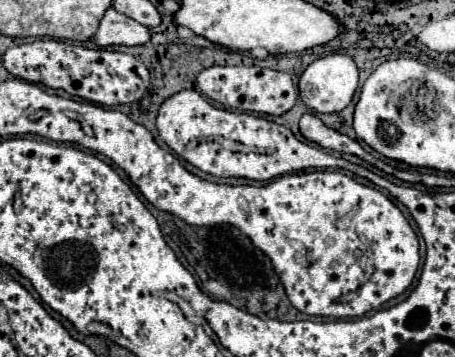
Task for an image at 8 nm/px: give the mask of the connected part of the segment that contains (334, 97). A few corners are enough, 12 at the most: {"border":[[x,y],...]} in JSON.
{"border":[[346,54],[314,60],[300,98],[318,114],[340,112],[358,88]]}

